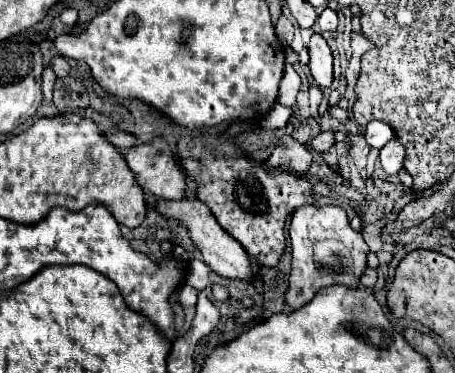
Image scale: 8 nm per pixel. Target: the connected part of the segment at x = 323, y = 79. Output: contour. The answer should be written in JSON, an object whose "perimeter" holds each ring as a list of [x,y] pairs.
{"perimeter":[[[313,33],[307,45],[309,49],[309,69],[319,87],[329,87],[333,81],[333,57],[327,41]]]}

